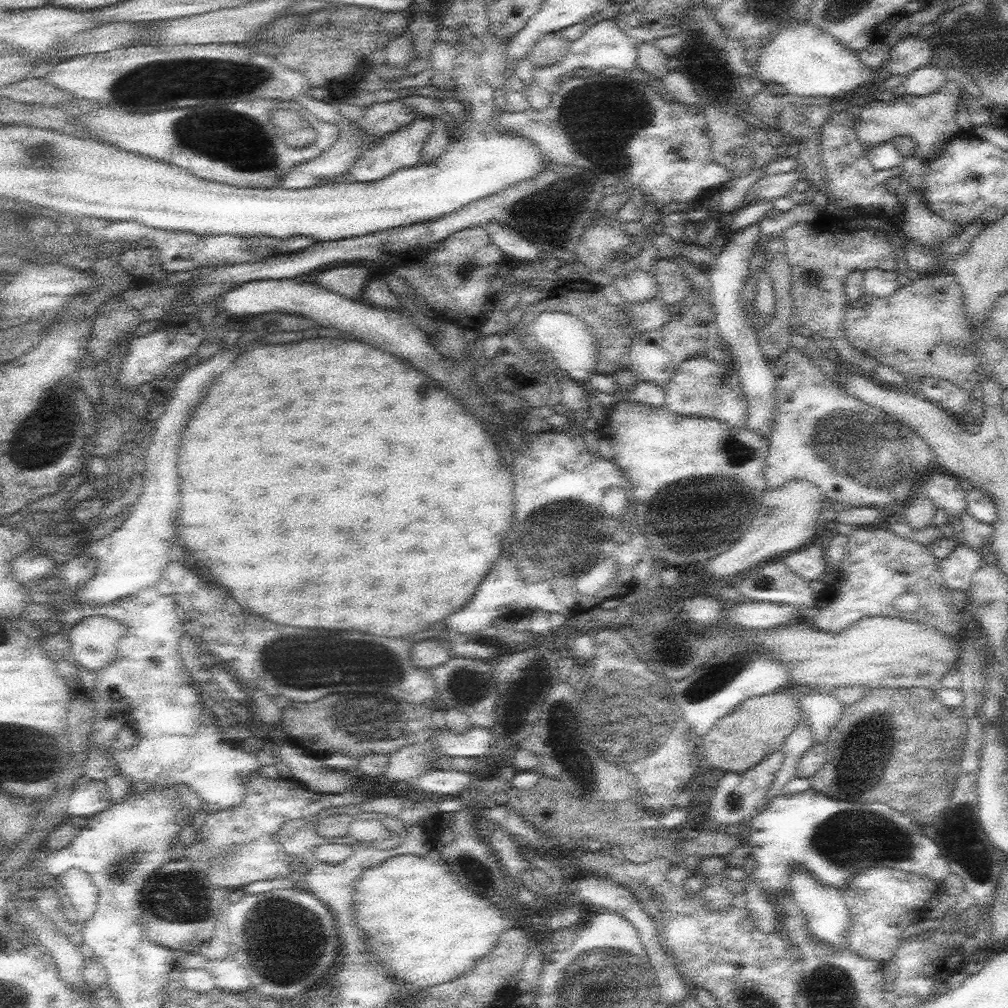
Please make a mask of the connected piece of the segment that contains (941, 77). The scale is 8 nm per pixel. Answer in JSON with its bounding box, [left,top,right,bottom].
[900,64,948,96]

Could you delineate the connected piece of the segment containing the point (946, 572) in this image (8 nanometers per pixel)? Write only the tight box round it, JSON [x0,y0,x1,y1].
[940,542,983,592]

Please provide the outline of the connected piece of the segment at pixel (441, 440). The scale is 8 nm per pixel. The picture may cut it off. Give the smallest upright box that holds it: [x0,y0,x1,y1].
[178,338,515,638]

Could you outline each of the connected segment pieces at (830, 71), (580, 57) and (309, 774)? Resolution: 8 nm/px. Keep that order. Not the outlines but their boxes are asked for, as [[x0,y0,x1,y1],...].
[[757,24,876,100],[533,19,639,95],[280,744,355,794]]

